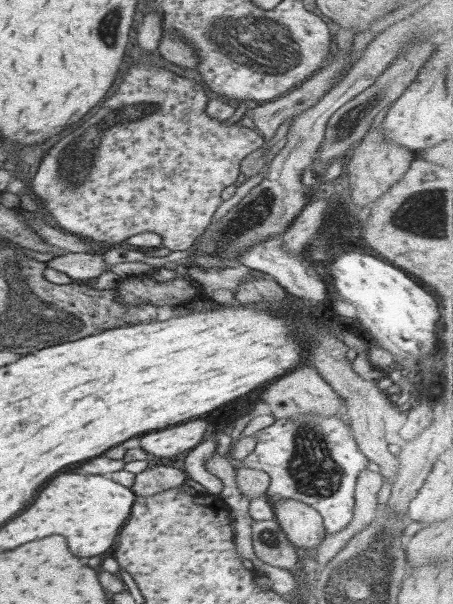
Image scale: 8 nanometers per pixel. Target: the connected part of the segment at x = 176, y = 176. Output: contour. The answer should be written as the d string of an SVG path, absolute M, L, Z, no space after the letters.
M151 65L149 72L143 68L143 78L157 78L157 94L165 94L163 102L115 110L115 96L111 96L101 104L95 116L49 148L30 186L32 196L40 205L39 211L53 220L60 231L91 239L96 252L120 246L127 238L144 232L161 235L161 246L171 251L190 248L205 232L224 201L222 190L237 181L243 157L264 143L264 137L251 128L236 123L228 126L225 121L209 117L205 112L207 92L199 82L168 69L153 68L155 66Z

